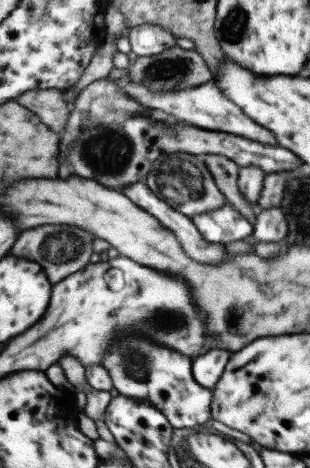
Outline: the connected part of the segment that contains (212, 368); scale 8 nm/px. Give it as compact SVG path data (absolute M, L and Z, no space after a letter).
M216 349L208 350L204 355L198 355L193 361L193 373L202 387L214 391L216 384L224 373L232 351L220 351Z

